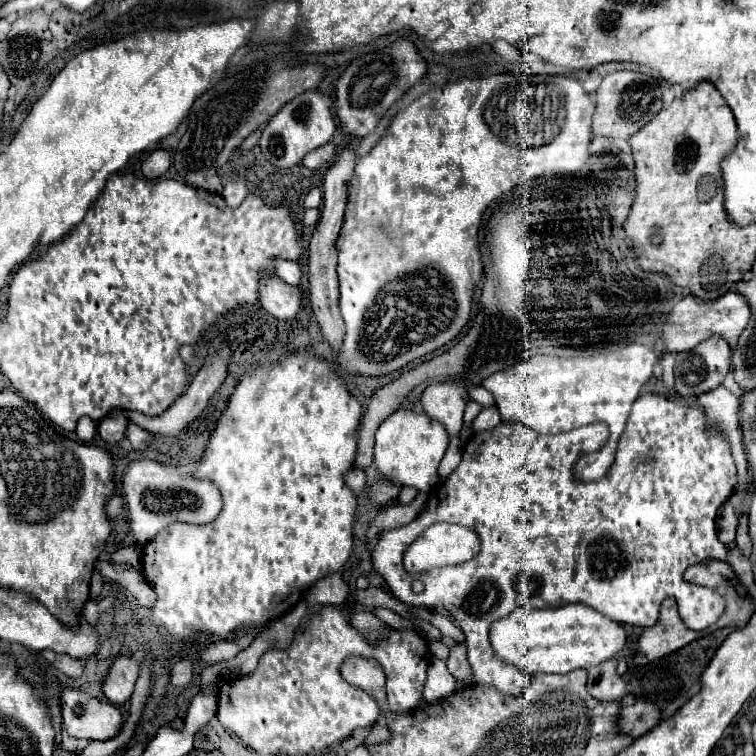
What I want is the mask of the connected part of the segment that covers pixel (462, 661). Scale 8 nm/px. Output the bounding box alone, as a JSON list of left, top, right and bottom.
[447,643,473,683]

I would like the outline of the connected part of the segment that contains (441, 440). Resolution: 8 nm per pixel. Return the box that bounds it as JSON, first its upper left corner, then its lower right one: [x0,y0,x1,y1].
[375,409,449,491]

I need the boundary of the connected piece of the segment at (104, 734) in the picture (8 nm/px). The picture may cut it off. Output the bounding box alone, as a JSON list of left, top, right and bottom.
[61,687,121,741]

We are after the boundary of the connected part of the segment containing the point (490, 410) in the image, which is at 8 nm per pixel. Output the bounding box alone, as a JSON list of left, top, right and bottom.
[473,407,501,431]

